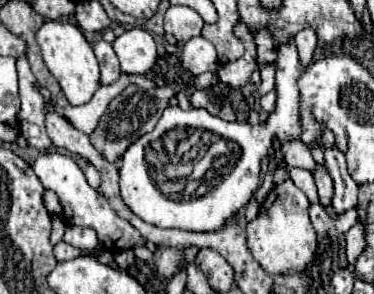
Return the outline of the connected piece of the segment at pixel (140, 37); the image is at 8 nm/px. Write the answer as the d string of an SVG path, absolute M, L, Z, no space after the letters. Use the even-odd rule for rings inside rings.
M145 29L125 31L113 43L121 61L121 71L129 75L145 75L157 61L157 43Z

